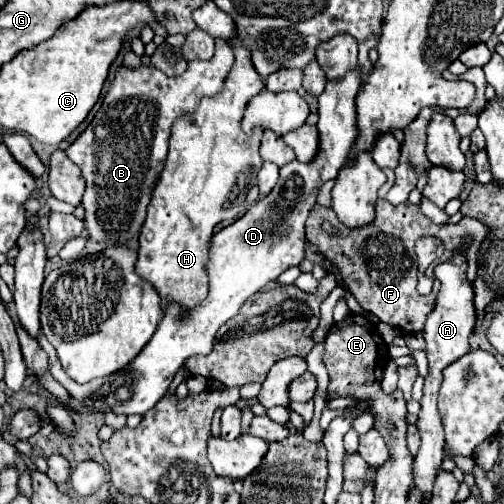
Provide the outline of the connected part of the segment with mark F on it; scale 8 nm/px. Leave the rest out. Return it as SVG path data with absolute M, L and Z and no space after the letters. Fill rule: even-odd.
M379 199L375 203L375 219L357 229L349 229L343 225L333 209L315 205L307 219L307 241L315 245L331 263L339 267L339 273L343 277L345 287L355 295L359 305L379 317L383 323L389 323L403 333L419 333L423 331L423 325L429 317L429 313L435 309L435 301L440 290L440 285L434 284L429 295L417 293L417 255L415 255L415 243L421 237L439 237L443 241L449 241L445 249L449 249L449 259L455 249L466 243L465 255L467 255L467 281L473 282L477 275L477 255L483 239L487 239L489 228L481 225L475 219L463 217L455 225L433 225L419 209L419 205L401 203L391 205L385 199ZM323 221L331 221L333 227L337 227L339 235L331 237L321 229Z

